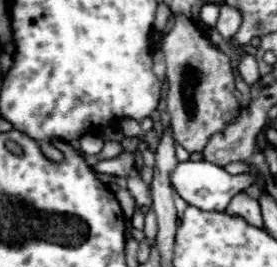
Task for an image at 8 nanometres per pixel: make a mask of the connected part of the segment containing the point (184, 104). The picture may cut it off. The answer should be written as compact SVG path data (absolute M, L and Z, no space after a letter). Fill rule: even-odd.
M175 16L175 26L163 36L161 50L167 64L167 112L175 140L193 152L203 152L209 138L237 120L239 102L235 98L235 76L231 60L217 50L209 38L193 24L191 18Z

